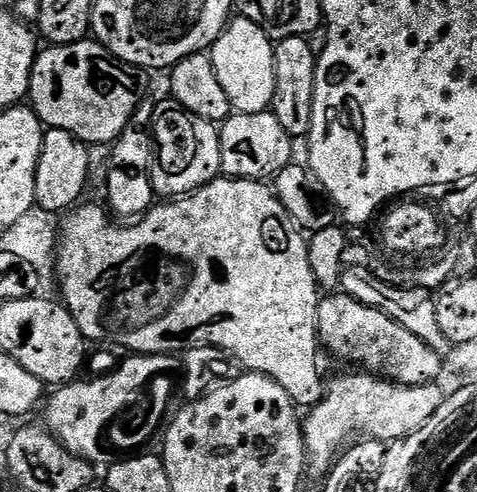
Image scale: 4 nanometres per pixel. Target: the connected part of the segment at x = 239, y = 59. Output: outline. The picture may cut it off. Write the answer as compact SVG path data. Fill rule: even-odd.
M230 19L225 33L214 42L211 49L215 78L219 78L219 86L223 86L234 113L259 114L270 111L275 94L274 41L270 40L256 19L237 19Z

